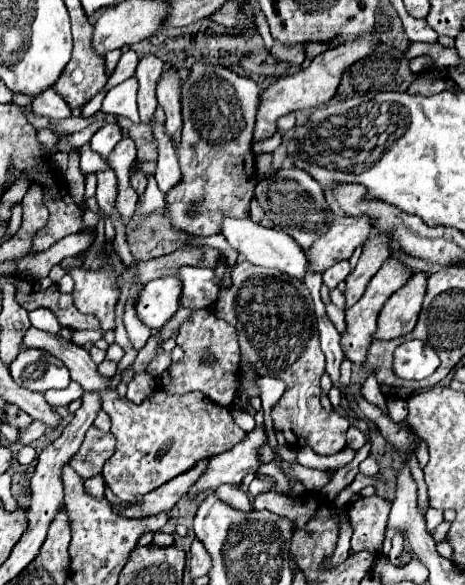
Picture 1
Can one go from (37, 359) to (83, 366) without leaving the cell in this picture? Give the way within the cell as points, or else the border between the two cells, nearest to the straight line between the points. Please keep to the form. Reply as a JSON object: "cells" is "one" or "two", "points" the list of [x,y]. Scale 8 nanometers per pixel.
{"cells":"two","points":[[22,348],[37,348],[53,353],[70,370],[71,381]]}

